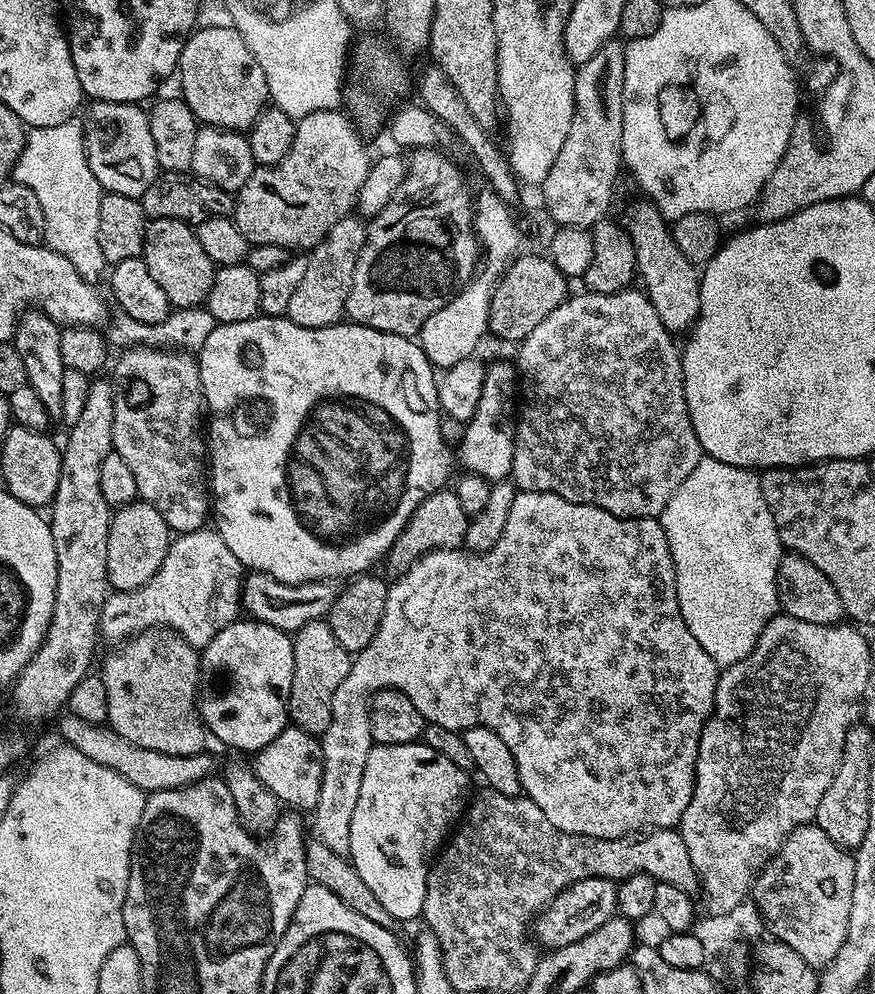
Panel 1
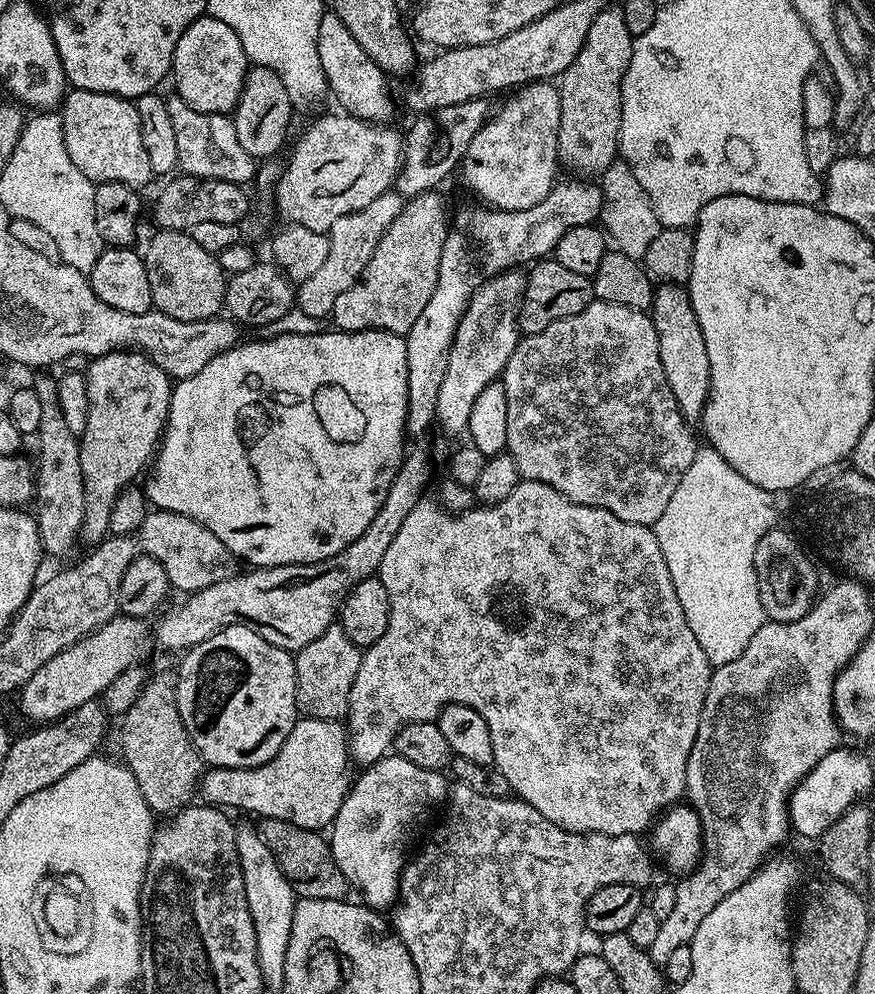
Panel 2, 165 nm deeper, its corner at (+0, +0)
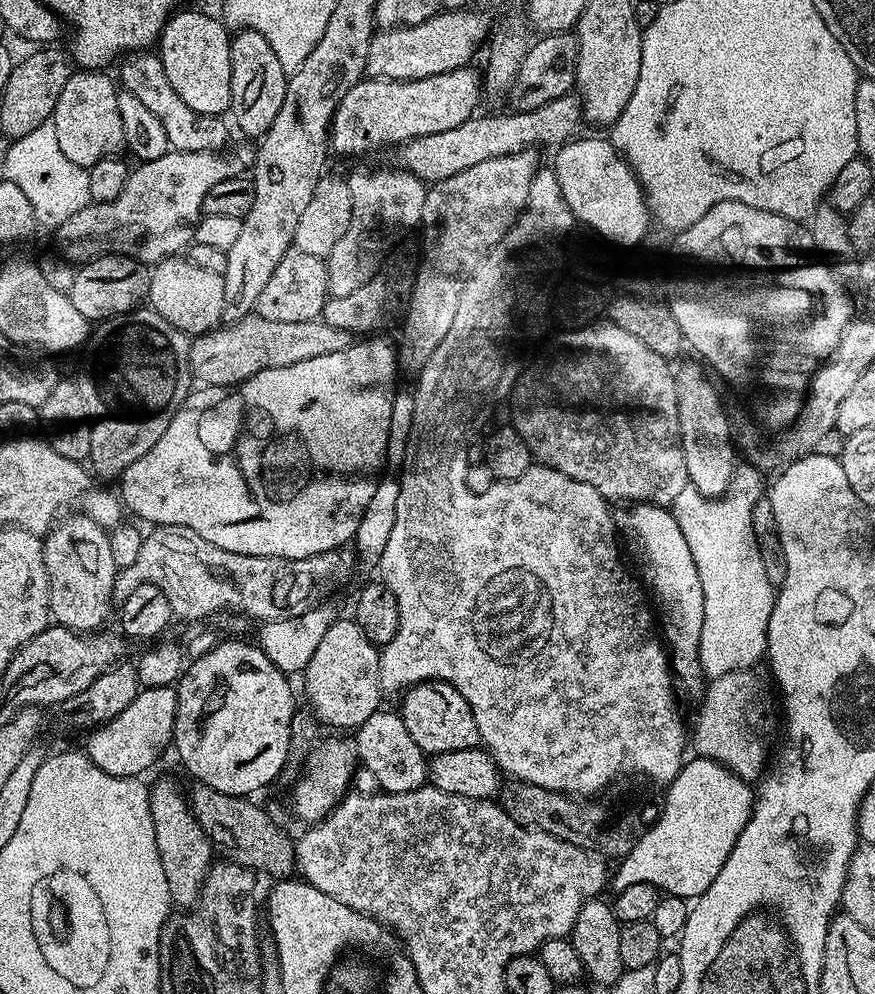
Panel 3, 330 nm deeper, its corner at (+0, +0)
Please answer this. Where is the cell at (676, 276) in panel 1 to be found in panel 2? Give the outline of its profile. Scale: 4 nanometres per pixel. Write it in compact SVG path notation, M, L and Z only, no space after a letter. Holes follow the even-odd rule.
M664 282L655 289L650 307L654 330L658 334L658 354L662 354L662 370L666 370L666 382L674 390L674 398L685 420L699 421L704 415L710 382L710 358L706 354L706 338L702 338L702 326L694 314L687 291L681 285Z

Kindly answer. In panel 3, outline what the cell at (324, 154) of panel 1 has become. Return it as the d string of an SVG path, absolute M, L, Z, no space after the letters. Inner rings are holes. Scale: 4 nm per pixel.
M576 94L554 98L546 102L546 106L538 106L535 112L509 112L509 116L476 114L471 120L462 122L462 126L454 126L454 130L442 130L442 134L426 134L405 140L398 148L399 167L419 180L434 185L440 180L454 178L454 174L462 174L462 170L470 170L470 166L478 166L478 162L535 149L536 143L551 146L566 144L579 133L576 131L582 125L580 98Z

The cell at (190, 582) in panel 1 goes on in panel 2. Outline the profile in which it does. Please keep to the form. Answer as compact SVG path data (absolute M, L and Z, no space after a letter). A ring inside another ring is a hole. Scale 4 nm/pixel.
M117 614L113 620L106 622L96 632L81 638L77 644L54 654L46 666L40 667L19 689L20 712L31 723L43 726L49 722L69 716L76 708L86 702L103 697L106 686L130 666L140 664L148 652L150 628L143 619Z

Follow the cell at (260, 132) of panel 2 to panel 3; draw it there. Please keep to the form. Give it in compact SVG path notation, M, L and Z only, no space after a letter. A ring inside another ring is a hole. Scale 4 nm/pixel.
M245 28L232 36L230 46L230 62L232 77L232 107L230 116L236 119L236 124L248 136L259 138L278 118L278 110L282 110L282 102L286 98L286 86L289 73L285 72L282 62L278 62L278 54L270 47L270 42L258 34L258 30Z

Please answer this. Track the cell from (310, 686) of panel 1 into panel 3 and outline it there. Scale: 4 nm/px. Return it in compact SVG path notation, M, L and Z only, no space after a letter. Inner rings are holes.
M337 618L326 630L322 643L314 649L314 658L304 667L302 679L308 695L307 707L321 725L355 730L370 714L381 711L380 653L377 645L362 634L355 619Z

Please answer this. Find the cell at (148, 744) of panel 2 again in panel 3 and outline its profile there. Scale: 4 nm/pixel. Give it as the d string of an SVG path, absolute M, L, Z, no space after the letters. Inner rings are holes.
M160 780L156 785L151 785L148 797L150 798L150 814L154 818L154 838L158 842L158 858L162 858L162 870L166 874L166 886L172 896L172 904L177 909L188 910L199 901L200 892L204 889L204 879L208 877L208 870L214 863L214 849L212 841L204 835L202 826L192 813L188 804L185 789L180 789L172 780Z

